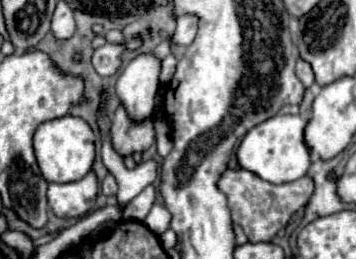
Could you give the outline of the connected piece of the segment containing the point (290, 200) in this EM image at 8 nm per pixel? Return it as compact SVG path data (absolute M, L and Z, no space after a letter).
M227 169L219 179L219 189L227 195L233 223L237 223L243 229L249 243L269 243L275 237L275 233L287 225L291 215L309 201L309 197L315 191L315 183L311 177L305 175L291 183L273 185L247 169Z

